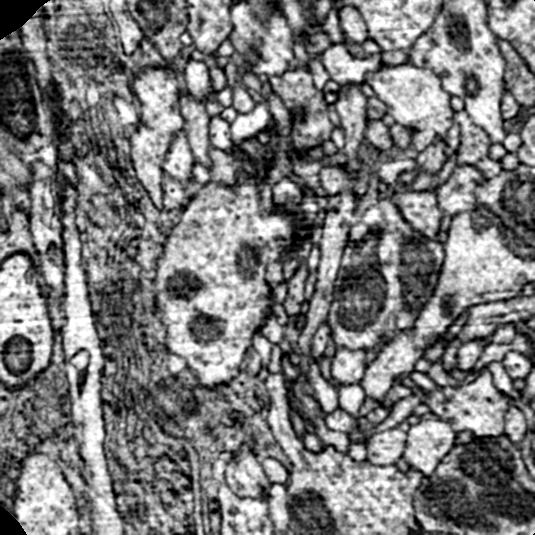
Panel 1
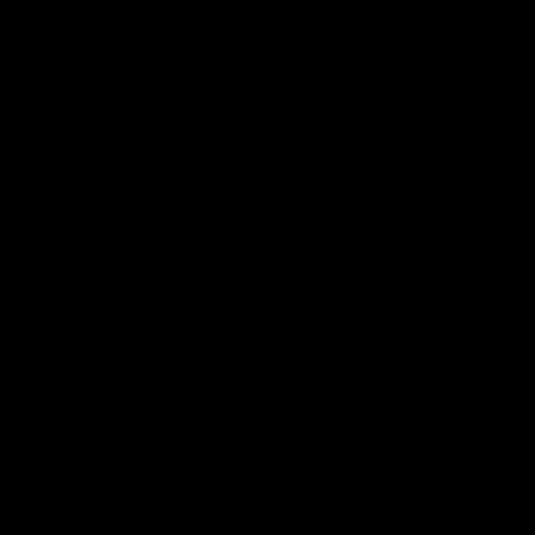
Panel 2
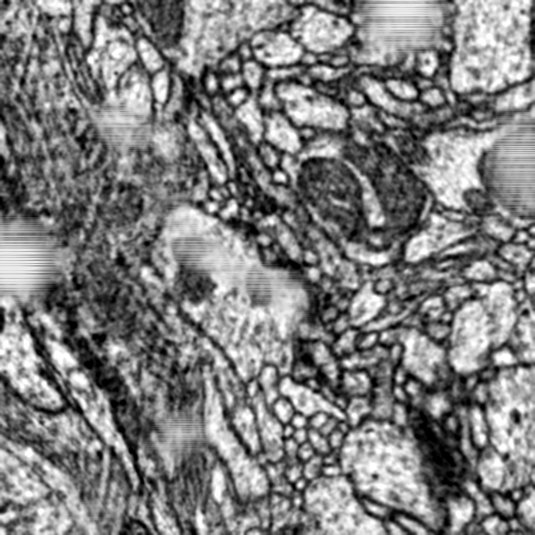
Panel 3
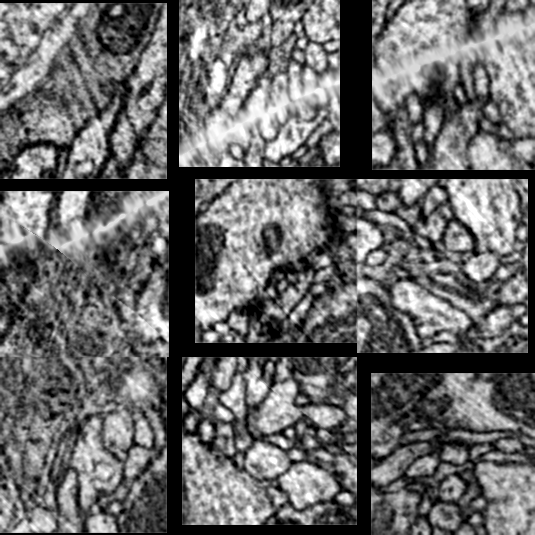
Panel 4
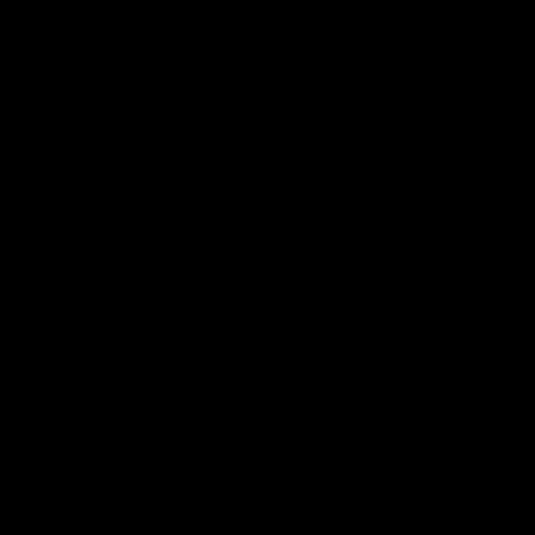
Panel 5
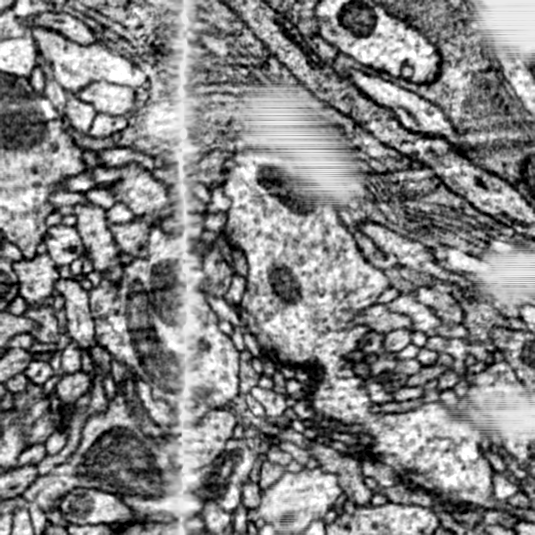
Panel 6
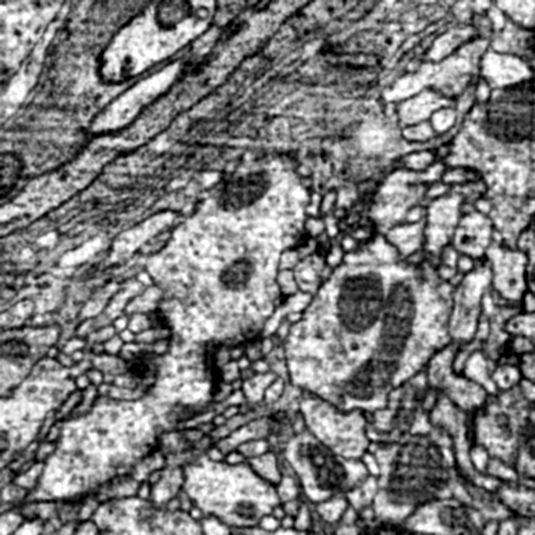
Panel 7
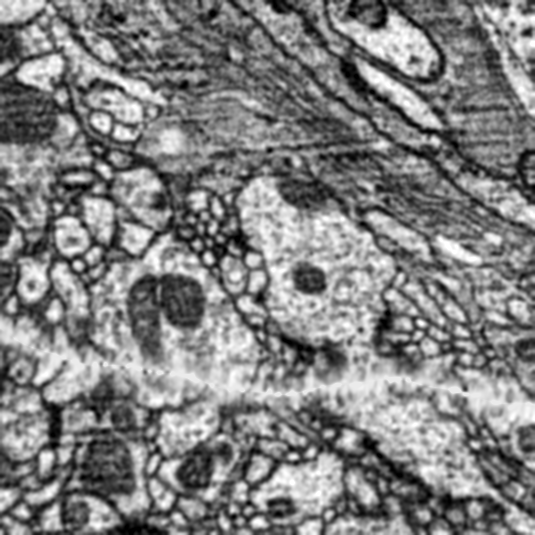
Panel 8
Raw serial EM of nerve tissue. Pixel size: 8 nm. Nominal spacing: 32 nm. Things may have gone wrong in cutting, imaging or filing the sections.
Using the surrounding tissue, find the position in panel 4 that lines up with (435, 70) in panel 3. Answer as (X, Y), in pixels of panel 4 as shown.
(461, 481)

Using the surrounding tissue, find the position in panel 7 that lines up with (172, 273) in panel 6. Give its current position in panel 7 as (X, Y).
(361, 286)

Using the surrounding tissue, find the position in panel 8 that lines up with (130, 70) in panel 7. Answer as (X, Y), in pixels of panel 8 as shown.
(413, 72)

